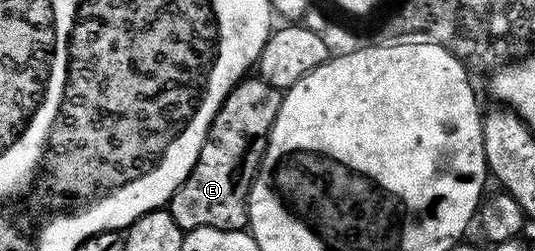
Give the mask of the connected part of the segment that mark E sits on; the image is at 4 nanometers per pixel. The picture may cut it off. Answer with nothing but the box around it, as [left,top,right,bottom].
[166,77,281,233]

